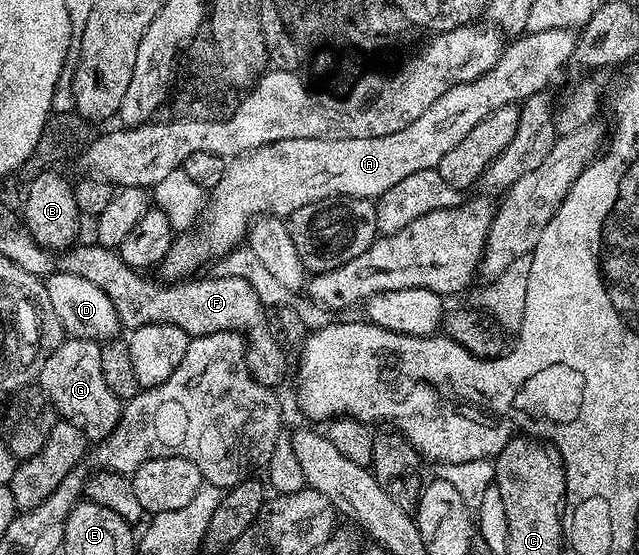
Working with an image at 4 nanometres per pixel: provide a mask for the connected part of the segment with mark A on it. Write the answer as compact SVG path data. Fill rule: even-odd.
M556 29L555 31L526 32L510 40L495 63L495 67L491 67L491 71L479 75L477 79L471 79L469 83L459 83L451 87L451 91L439 95L439 99L435 99L435 103L431 103L431 107L427 107L427 111L423 111L423 115L419 115L415 123L403 127L403 131L394 131L391 135L379 135L373 139L335 139L334 137L283 139L279 142L279 149L281 149L282 159L285 160L285 189L281 186L281 165L273 154L275 151L273 145L255 147L251 151L232 158L221 169L221 177L208 190L207 200L204 202L195 228L192 232L182 232L159 262L162 273L160 276L169 283L188 278L203 261L223 256L228 249L235 248L240 241L242 244L243 238L249 232L250 220L258 215L265 215L272 211L276 216L285 219L297 208L306 208L311 202L324 197L376 199L387 191L391 191L395 183L407 179L407 175L415 175L415 171L420 169L436 169L443 155L447 155L451 147L459 147L459 143L463 143L463 139L467 139L467 135L471 135L471 131L475 131L475 127L479 127L479 123L483 123L483 119L487 119L491 111L499 111L499 107L504 105L517 105L531 95L546 92L550 88L549 80L565 64L573 61L577 39L578 34L572 29Z

